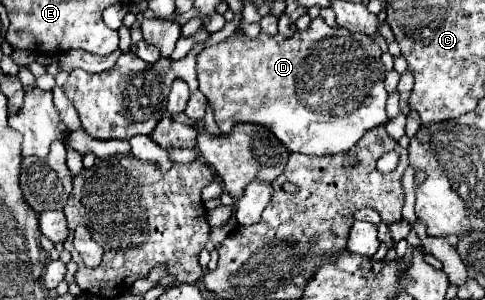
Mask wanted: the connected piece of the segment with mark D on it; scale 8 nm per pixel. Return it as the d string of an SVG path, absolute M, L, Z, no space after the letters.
M316 18L306 30L296 30L290 38L284 38L282 34L270 36L264 32L256 38L248 38L244 32L236 32L230 38L200 50L196 56L196 72L200 92L208 98L222 134L228 134L242 122L260 124L268 128L290 152L324 156L348 152L366 130L388 122L386 71L381 54L378 44L366 34L330 28L322 18Z

